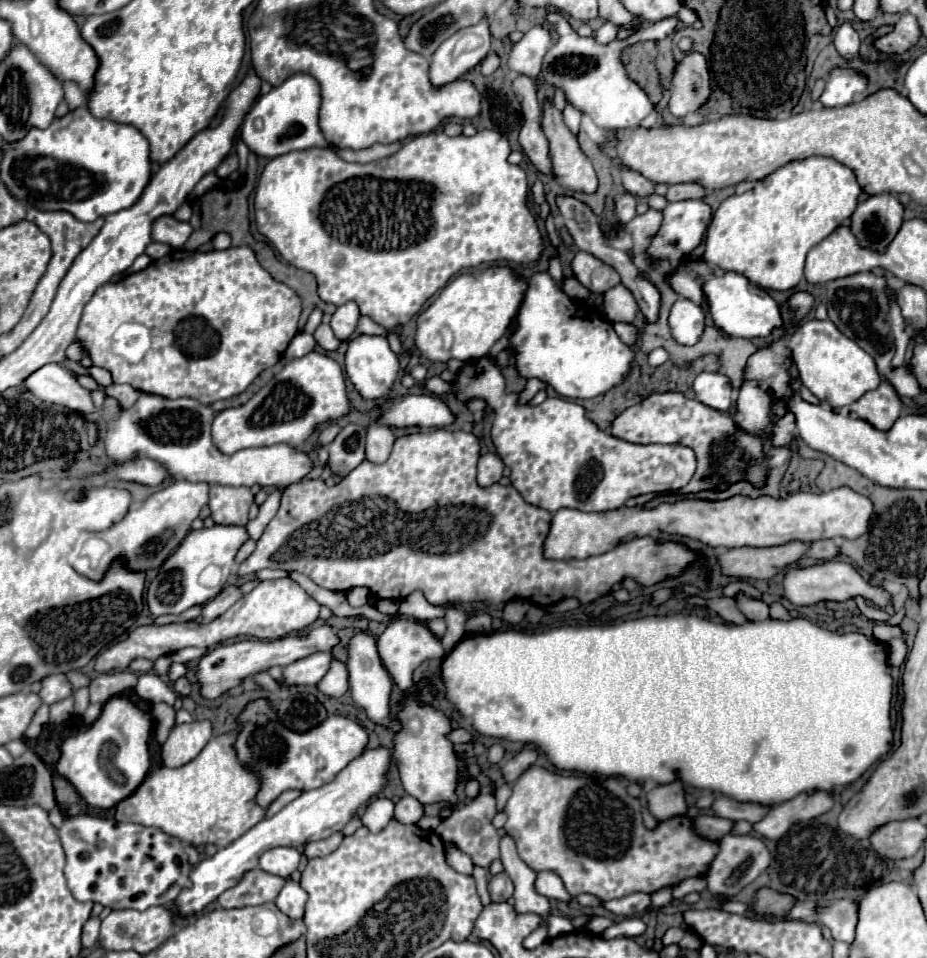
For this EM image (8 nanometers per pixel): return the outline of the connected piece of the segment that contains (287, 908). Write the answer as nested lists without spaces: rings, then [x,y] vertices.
[[[289,880],[283,890],[279,892],[277,900],[275,900],[275,906],[287,914],[289,918],[303,918],[303,910],[305,910],[305,904],[307,904],[307,892],[293,880]]]

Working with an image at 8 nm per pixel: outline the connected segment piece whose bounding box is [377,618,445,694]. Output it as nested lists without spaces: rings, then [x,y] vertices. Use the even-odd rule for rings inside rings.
[[[401,618],[401,620],[395,620],[391,622],[385,632],[379,636],[379,642],[377,642],[377,648],[379,648],[379,656],[387,668],[387,672],[391,674],[393,682],[399,686],[401,692],[409,692],[411,684],[413,684],[413,670],[429,660],[429,658],[439,658],[445,654],[443,650],[443,644],[439,638],[435,638],[423,624],[415,622],[415,620],[409,620],[409,618]]]

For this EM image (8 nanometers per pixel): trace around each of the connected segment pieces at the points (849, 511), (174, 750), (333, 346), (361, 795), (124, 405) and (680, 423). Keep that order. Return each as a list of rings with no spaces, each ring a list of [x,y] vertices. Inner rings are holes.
[[[835,488],[831,492],[813,494],[797,492],[783,498],[771,496],[731,496],[727,500],[699,500],[683,498],[673,504],[665,502],[657,508],[617,508],[597,514],[587,514],[581,510],[563,508],[553,514],[551,534],[545,542],[547,558],[587,558],[605,554],[619,544],[625,544],[635,538],[649,536],[651,532],[679,534],[693,540],[699,540],[707,546],[779,546],[791,540],[815,542],[823,538],[859,538],[867,532],[867,526],[873,518],[873,502],[867,496],[853,492],[851,488]]]
[[[195,720],[191,724],[179,724],[171,730],[167,742],[163,744],[163,764],[169,768],[179,768],[191,762],[211,738],[211,722]]]
[[[321,324],[317,330],[315,330],[315,340],[317,344],[325,350],[325,352],[337,352],[339,346],[341,346],[341,340],[333,334],[331,326],[329,324]]]
[[[385,746],[377,748],[365,748],[361,756],[351,760],[333,782],[327,786],[303,792],[299,798],[289,802],[285,808],[281,808],[273,818],[261,820],[251,830],[247,830],[241,838],[237,838],[227,848],[219,850],[215,856],[201,860],[193,872],[191,872],[191,888],[183,890],[179,898],[175,900],[179,906],[179,914],[191,916],[193,912],[203,910],[209,902],[213,902],[219,894],[223,894],[227,888],[235,886],[239,878],[247,872],[257,868],[259,856],[275,846],[291,846],[301,848],[307,842],[313,840],[325,840],[335,832],[341,832],[345,824],[357,814],[361,806],[367,806],[373,796],[377,796],[387,786],[387,774],[391,766],[391,750]]]
[[[113,384],[113,386],[105,388],[105,390],[107,390],[107,394],[109,394],[111,398],[115,398],[115,400],[119,402],[121,410],[133,408],[135,402],[137,402],[137,398],[139,398],[139,394],[141,394],[139,390],[135,390],[135,388],[129,386],[129,384]]]
[[[681,392],[651,394],[643,402],[627,408],[611,422],[611,434],[635,444],[653,444],[653,442],[683,444],[683,446],[691,446],[693,450],[705,450],[705,454],[697,452],[697,458],[705,456],[705,466],[701,468],[699,464],[691,482],[681,490],[683,494],[699,492],[707,488],[725,490],[737,480],[749,480],[761,486],[765,480],[769,454],[763,438],[757,434],[745,434],[735,426],[733,416],[713,410],[695,398],[687,398]],[[655,434],[669,434],[669,438],[667,440],[665,436],[657,438]]]

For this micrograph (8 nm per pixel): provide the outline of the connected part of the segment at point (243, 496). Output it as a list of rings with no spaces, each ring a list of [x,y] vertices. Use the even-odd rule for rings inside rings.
[[[211,486],[209,508],[215,524],[245,526],[247,512],[253,504],[253,492],[247,486]]]

